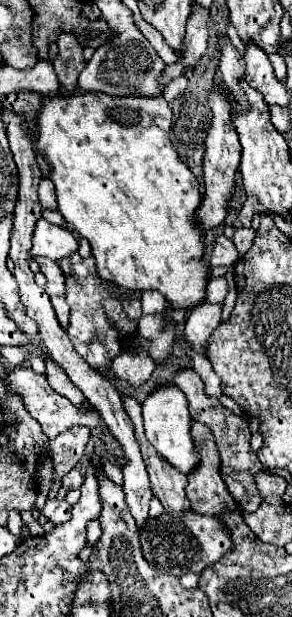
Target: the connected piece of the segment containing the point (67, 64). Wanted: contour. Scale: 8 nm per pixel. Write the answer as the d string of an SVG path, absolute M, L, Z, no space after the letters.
M61 33L57 39L59 53L53 61L55 73L61 81L61 91L59 93L73 93L77 85L77 77L85 67L83 59L83 45L75 39L73 33Z

